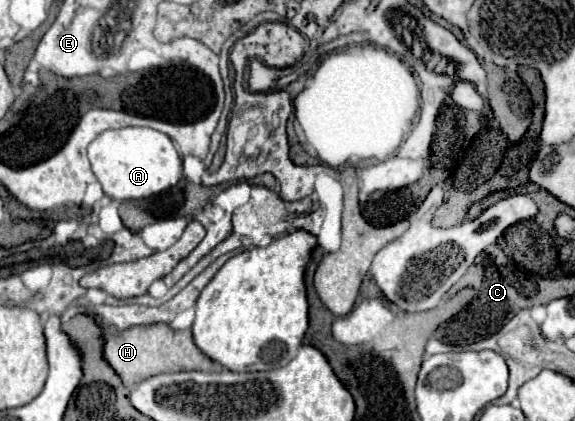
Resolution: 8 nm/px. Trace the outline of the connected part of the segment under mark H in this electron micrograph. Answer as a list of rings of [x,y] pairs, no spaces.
[[[149,324],[127,328],[123,332],[103,332],[103,356],[105,362],[121,376],[121,382],[129,388],[149,376],[179,370],[203,370],[221,372],[223,368],[209,360],[193,342],[191,330],[171,330],[167,324]]]

